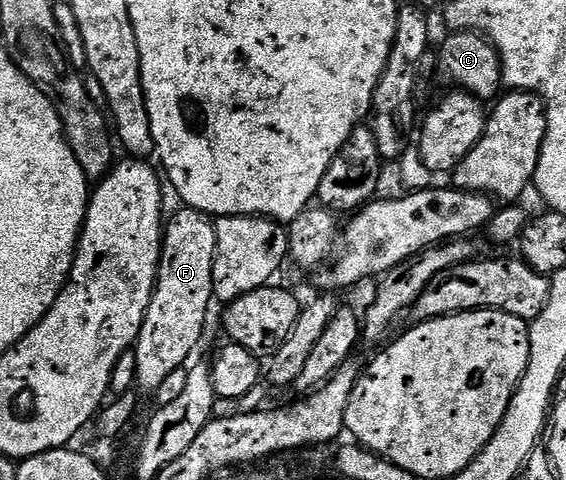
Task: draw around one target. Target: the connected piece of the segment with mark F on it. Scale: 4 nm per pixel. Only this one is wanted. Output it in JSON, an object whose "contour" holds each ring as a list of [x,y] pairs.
{"contour":[[[179,207],[175,214],[166,218],[163,227],[163,248],[159,250],[159,274],[155,276],[155,290],[147,308],[145,319],[141,323],[139,337],[133,346],[136,363],[135,384],[147,395],[154,394],[161,383],[172,371],[184,368],[192,360],[191,352],[199,345],[203,337],[203,328],[207,325],[207,312],[213,302],[213,263],[215,262],[215,248],[217,235],[215,221],[196,209]]]}

